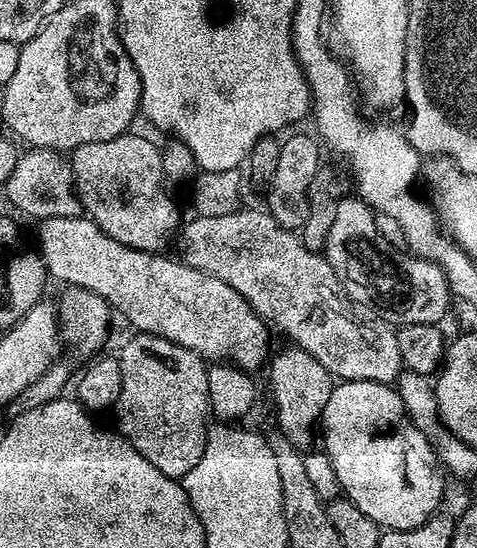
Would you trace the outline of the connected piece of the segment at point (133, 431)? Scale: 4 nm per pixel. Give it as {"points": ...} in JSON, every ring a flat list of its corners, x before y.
{"points":[[137,332,124,346,118,350,122,367,122,391,114,406,116,413,115,432,132,444,134,451,142,455,142,459,150,459,162,475,182,479,202,459,202,451,206,447,206,439,210,428,210,410,208,392,206,391,206,375,208,365,204,358,194,351,174,343,159,335]]}

